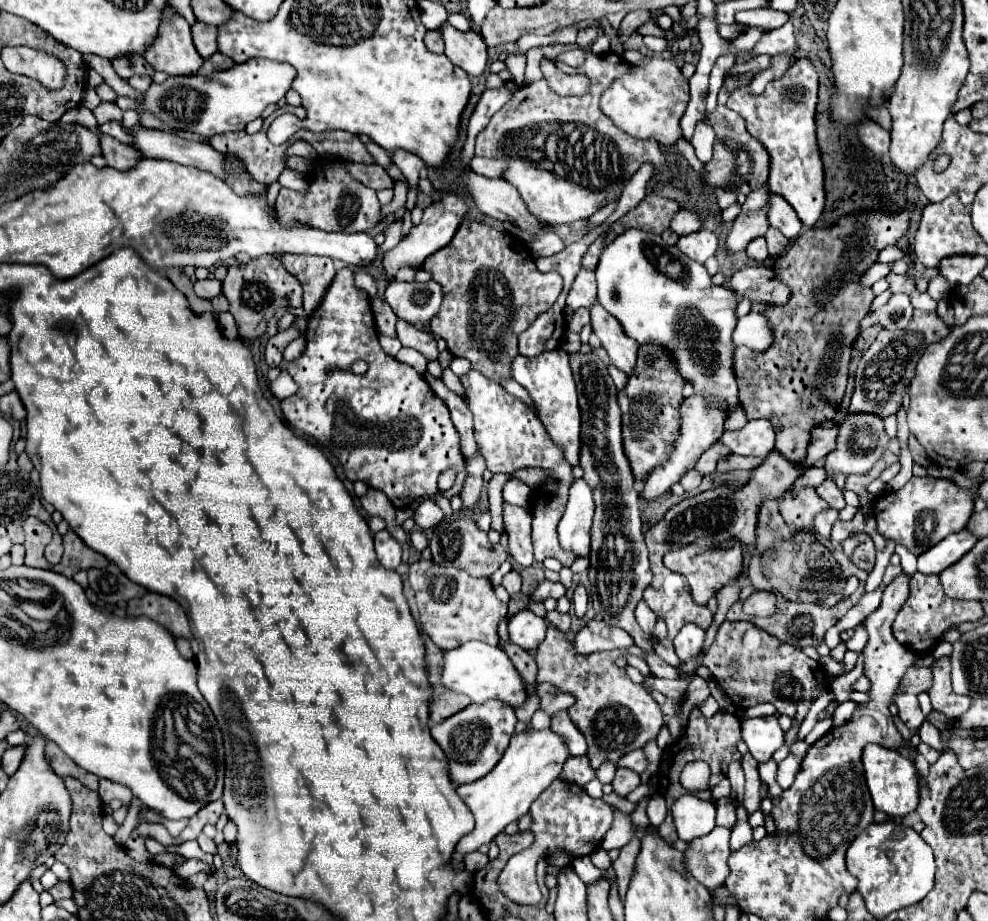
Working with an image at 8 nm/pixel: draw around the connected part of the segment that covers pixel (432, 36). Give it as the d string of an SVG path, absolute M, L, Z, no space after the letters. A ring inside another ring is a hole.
M427 32L427 34L425 34L425 44L427 44L427 48L429 48L431 52L435 52L435 54L443 54L443 50L445 50L441 32Z

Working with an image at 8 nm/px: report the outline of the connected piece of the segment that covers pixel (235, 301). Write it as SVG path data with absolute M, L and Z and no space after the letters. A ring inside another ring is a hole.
M237 254L237 262L239 266L231 266L223 280L223 294L229 300L229 312L237 322L239 336L259 338L265 332L265 322L269 322L279 308L299 308L303 304L303 290L289 272L283 272L283 264L273 256L249 258Z

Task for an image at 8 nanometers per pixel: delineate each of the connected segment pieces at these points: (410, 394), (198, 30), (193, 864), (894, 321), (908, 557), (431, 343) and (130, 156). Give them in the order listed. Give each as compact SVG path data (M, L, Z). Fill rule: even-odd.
M343 268L335 274L335 280L327 288L321 304L307 318L303 354L293 362L283 360L281 370L287 370L291 378L299 384L297 394L281 400L281 412L287 424L291 428L303 430L305 434L325 444L331 450L331 454L341 460L345 476L351 482L361 480L367 486L385 492L395 508L407 508L423 494L441 492L437 488L439 472L455 468L457 470L455 484L451 486L451 490L443 492L443 496L451 498L461 492L467 472L463 454L459 450L459 434L449 418L449 408L431 392L429 384L411 366L401 364L383 352L377 340L377 328L367 294L355 288L353 272L349 268ZM355 360L365 360L369 364L369 370L363 376L345 370ZM329 366L337 366L341 370L327 374L325 368Z
M197 22L191 30L193 30L193 44L201 54L201 58L211 58L217 52L217 28Z
M193 858L193 860L187 860L187 862L183 862L183 864L179 864L177 868L175 868L175 874L179 874L179 876L183 876L183 878L189 878L189 876L193 876L193 874L199 874L199 872L205 872L207 876L211 876L211 866L207 864L207 862L203 862L203 860L197 860L197 858Z
M893 294L885 306L867 314L863 318L861 326L869 328L869 326L879 324L881 328L895 332L895 330L907 328L909 320L911 320L911 314L913 314L913 306L909 302L909 296L907 294Z
M897 546L895 552L897 552L899 558L901 558L901 568L903 568L903 572L907 572L909 576L913 576L913 574L917 572L917 556L913 556L905 546Z
M399 320L397 322L397 338L401 340L403 346L419 350L427 360L437 360L437 356L439 356L435 336L431 332L423 330L423 328L411 326L405 320Z
M99 132L101 138L101 150L103 150L103 158L107 160L107 166L115 168L115 170L131 170L137 166L137 162L143 158L143 154L133 148L133 146L125 146L117 140L113 140L111 136L105 136Z

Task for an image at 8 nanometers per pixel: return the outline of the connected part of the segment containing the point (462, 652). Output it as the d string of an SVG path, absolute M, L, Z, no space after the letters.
M467 642L461 648L447 650L441 680L447 688L469 696L475 704L499 700L511 708L519 708L527 698L523 676L517 672L509 656L499 646L489 646L483 642Z

